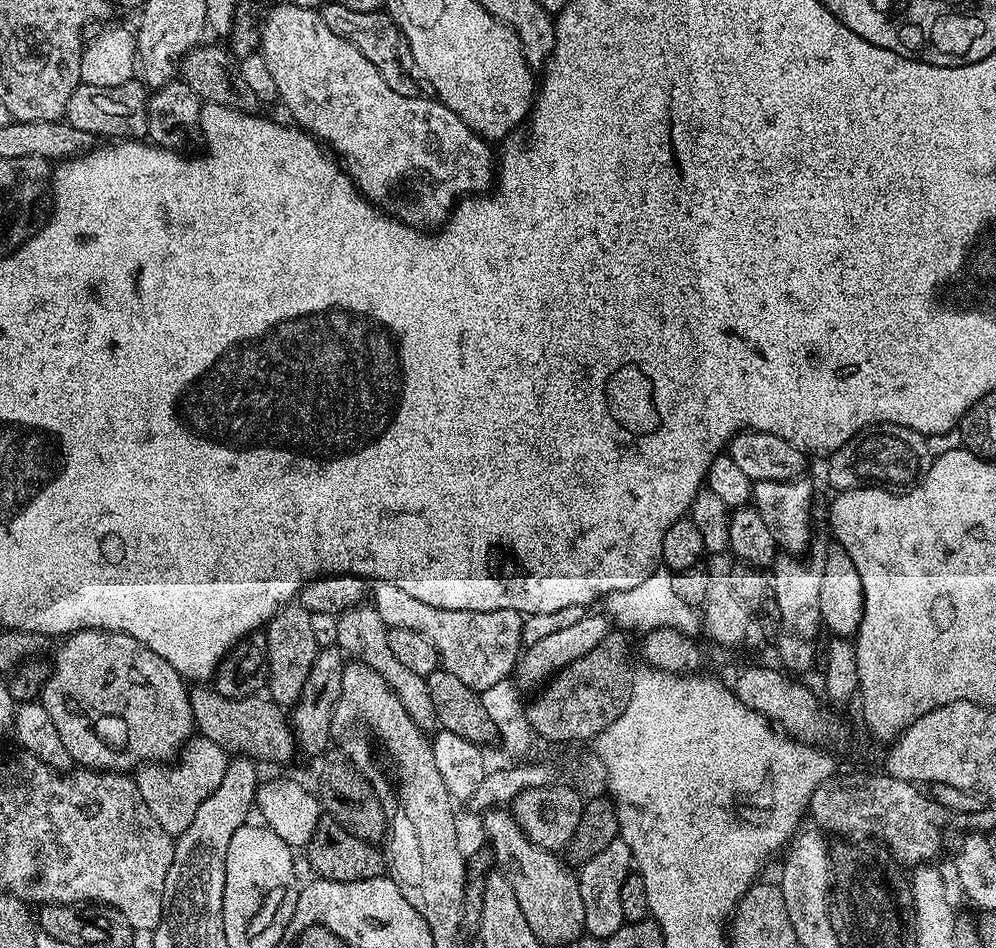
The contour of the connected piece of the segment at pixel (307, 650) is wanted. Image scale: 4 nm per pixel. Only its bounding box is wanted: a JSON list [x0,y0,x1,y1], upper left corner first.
[263,602,318,706]

